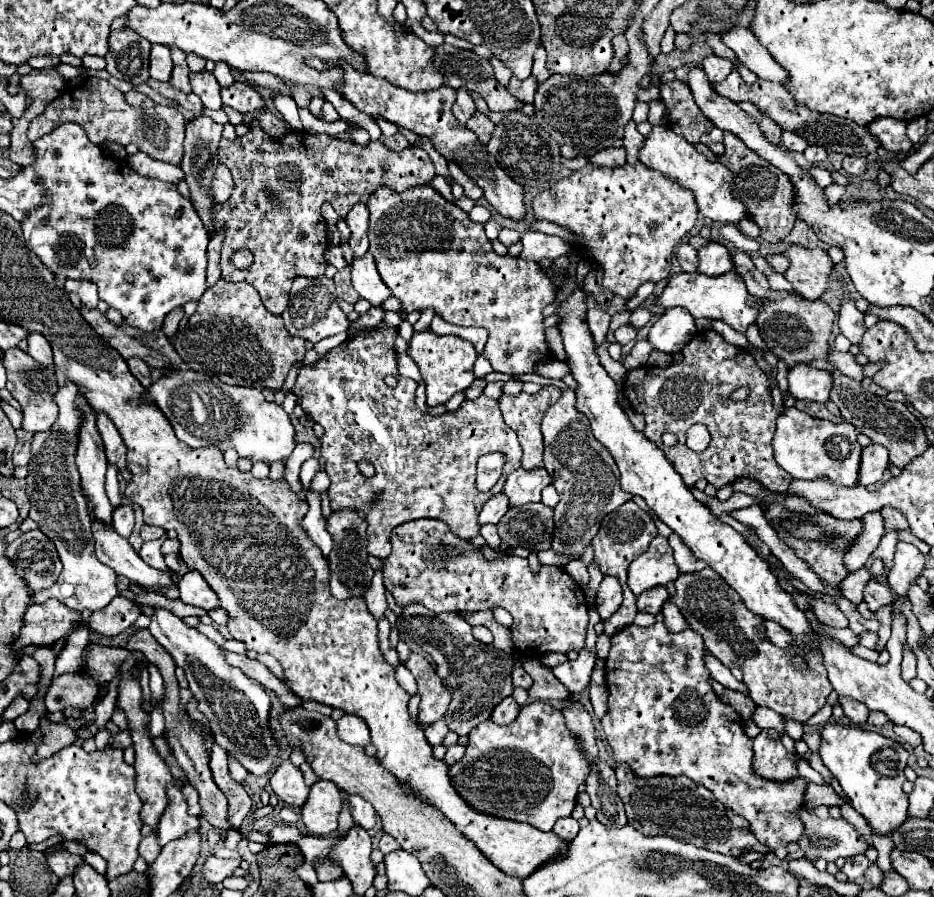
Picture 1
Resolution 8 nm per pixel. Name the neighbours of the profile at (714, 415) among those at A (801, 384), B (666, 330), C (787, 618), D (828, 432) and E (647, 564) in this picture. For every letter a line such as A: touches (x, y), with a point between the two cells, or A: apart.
A: apart
B: touches (690, 340)
C: touches (667, 458)
D: touches (773, 449)
E: apart

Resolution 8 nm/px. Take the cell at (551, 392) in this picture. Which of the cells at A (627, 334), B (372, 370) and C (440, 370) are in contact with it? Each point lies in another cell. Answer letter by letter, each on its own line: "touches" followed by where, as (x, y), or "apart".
A: apart
B: touches (513, 430)
C: apart

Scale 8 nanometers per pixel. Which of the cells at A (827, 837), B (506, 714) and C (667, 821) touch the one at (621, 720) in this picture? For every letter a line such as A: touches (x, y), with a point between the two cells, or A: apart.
A: touches (800, 821)
B: apart
C: touches (704, 787)

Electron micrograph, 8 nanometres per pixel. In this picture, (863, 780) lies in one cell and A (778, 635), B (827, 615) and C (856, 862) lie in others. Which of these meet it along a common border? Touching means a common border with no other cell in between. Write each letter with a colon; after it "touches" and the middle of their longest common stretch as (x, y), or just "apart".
A: apart
B: apart
C: apart

